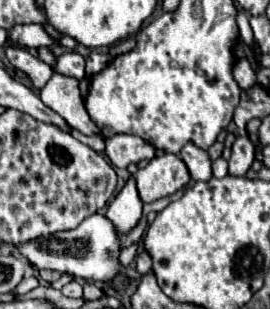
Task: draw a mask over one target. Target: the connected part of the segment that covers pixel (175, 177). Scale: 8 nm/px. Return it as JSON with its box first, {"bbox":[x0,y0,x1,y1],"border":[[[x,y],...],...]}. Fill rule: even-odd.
{"bbox":[134,154,190,204],"border":[[[164,154],[160,158],[152,158],[148,166],[140,168],[134,174],[134,180],[138,184],[140,198],[150,204],[186,188],[190,184],[190,174],[176,154]]]}

